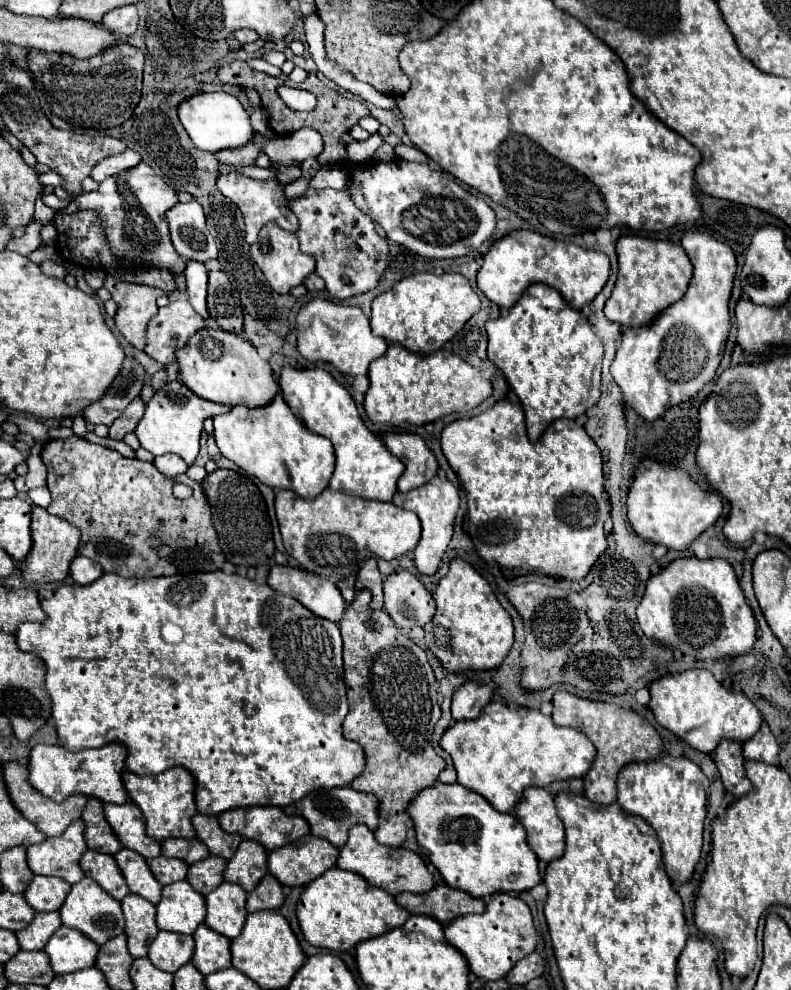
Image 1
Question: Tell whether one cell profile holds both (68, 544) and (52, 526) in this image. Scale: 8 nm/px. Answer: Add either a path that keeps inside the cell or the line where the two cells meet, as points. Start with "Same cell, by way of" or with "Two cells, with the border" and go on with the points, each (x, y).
Same cell, by way of (64, 532)

